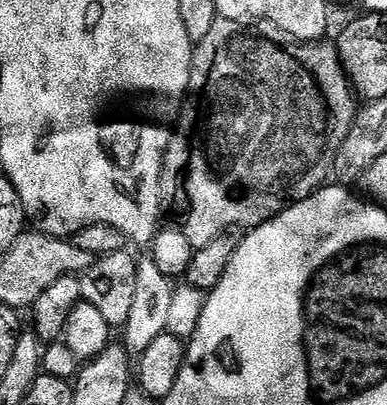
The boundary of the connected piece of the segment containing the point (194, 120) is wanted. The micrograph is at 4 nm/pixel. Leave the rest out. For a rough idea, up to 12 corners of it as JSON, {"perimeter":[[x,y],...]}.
{"perimeter":[[216,18],[165,152],[195,249],[319,190],[357,95]]}

